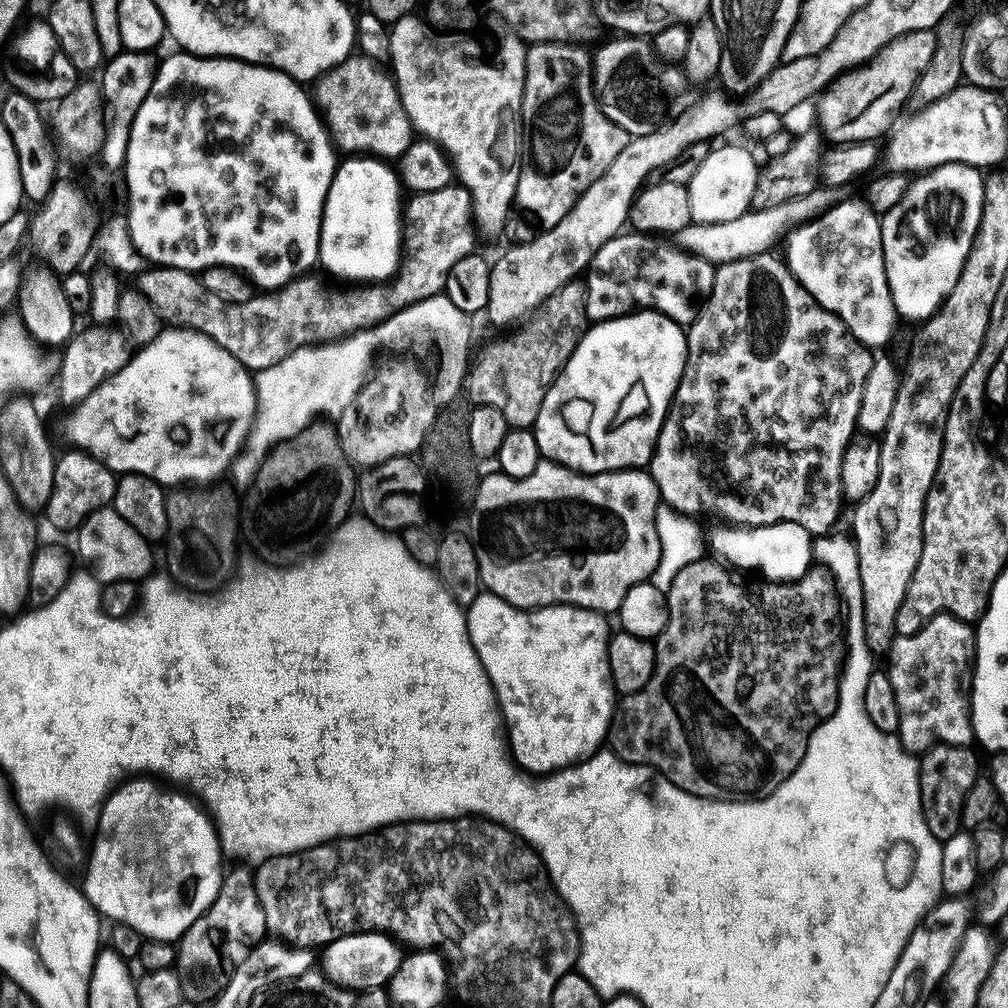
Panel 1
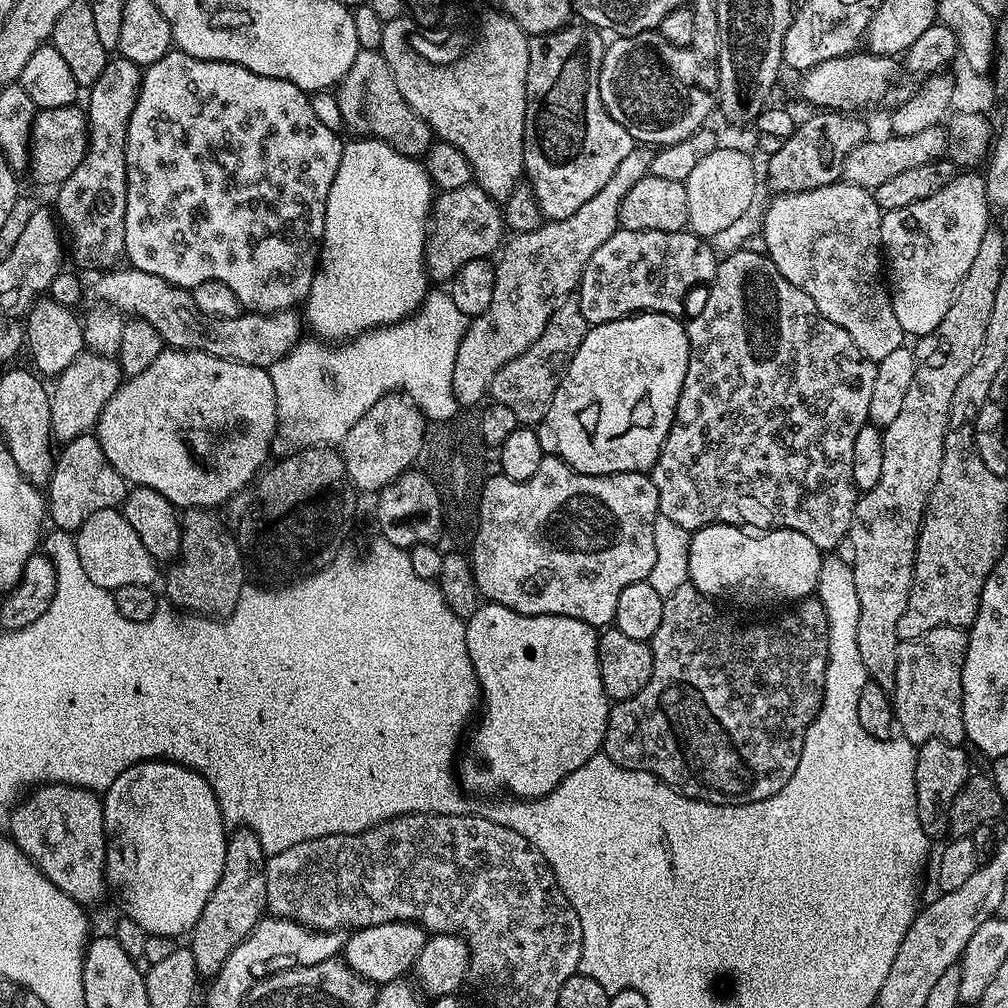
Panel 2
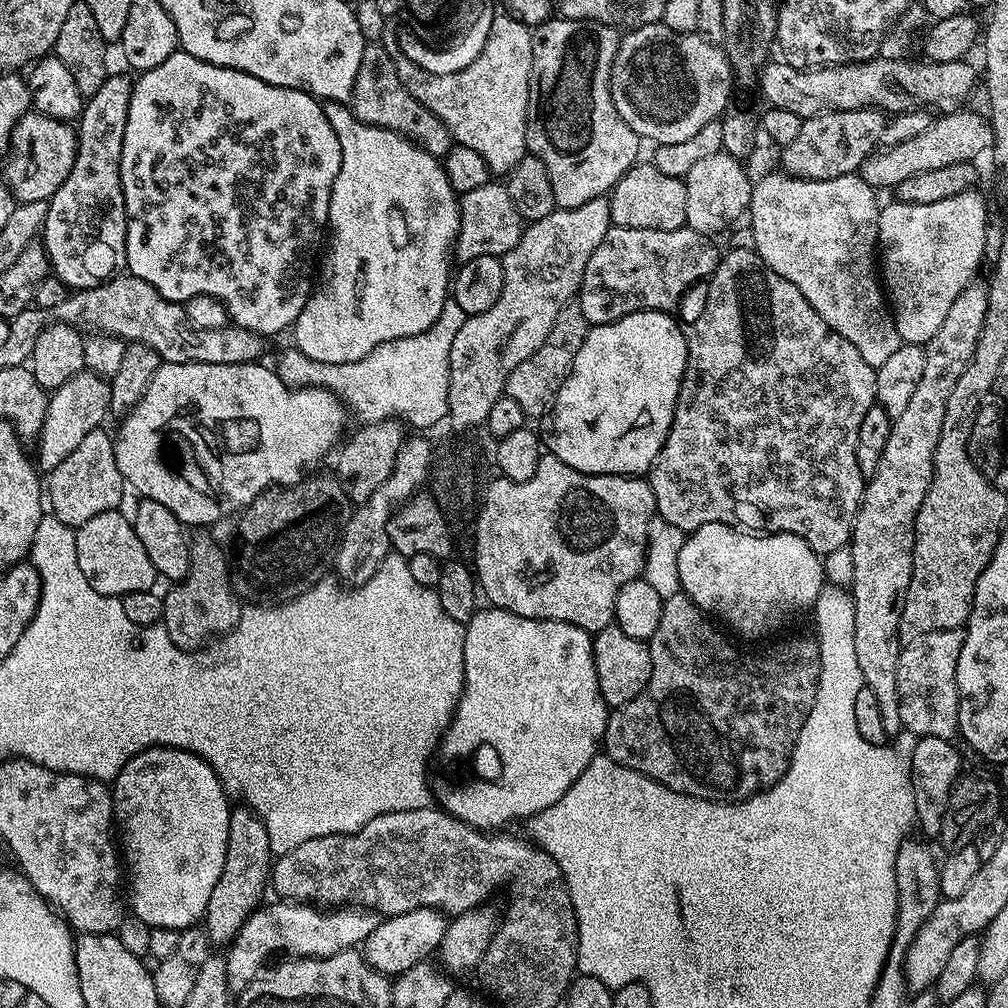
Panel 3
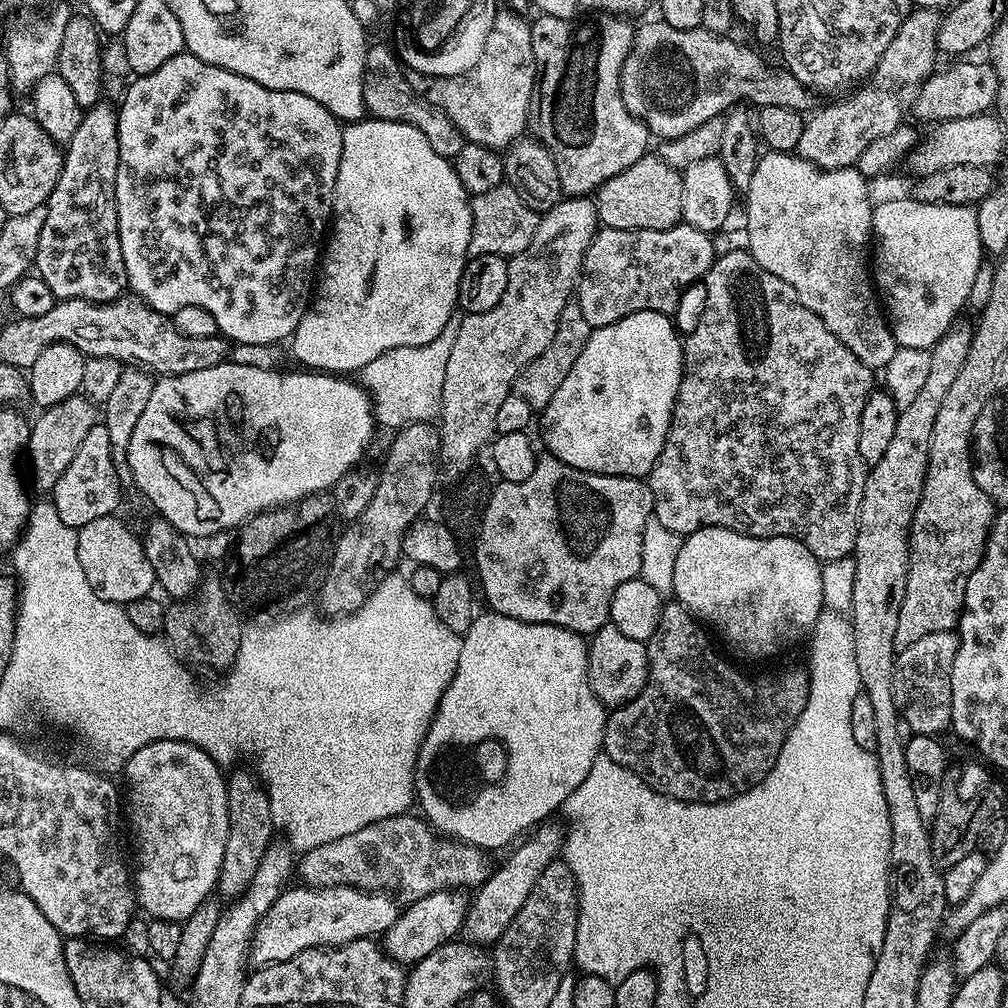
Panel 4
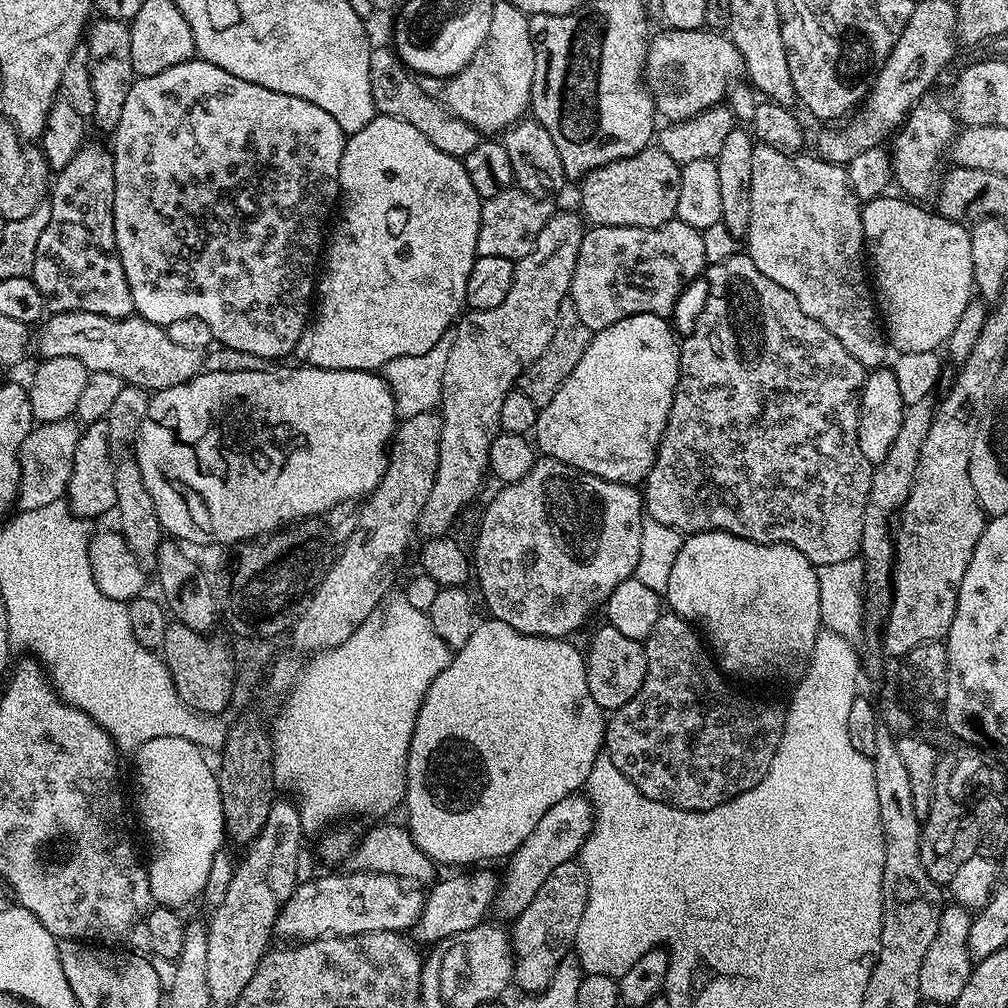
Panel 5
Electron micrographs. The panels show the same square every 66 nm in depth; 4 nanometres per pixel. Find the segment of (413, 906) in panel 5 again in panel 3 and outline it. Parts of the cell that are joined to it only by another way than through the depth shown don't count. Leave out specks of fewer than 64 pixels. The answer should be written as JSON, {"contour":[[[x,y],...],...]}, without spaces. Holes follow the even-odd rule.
{"contour":[[[299,902],[276,903],[280,904],[265,903],[257,908],[251,918],[244,921],[239,934],[227,949],[226,974],[228,987],[233,993],[243,992],[258,974],[281,958],[333,956],[355,949],[363,945],[370,934],[374,934],[382,919],[380,913],[359,906],[336,906],[325,910]]]}

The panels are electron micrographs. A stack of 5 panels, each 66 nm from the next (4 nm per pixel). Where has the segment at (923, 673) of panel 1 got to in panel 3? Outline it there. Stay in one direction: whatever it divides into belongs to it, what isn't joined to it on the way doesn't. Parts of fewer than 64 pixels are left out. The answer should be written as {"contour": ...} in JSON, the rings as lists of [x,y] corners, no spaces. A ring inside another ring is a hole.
{"contour":[[[947,628],[927,632],[909,639],[900,649],[898,658],[898,702],[900,723],[913,732],[913,737],[933,736],[952,740],[959,733],[958,706],[960,695],[956,685],[958,654],[962,654],[963,631]]]}

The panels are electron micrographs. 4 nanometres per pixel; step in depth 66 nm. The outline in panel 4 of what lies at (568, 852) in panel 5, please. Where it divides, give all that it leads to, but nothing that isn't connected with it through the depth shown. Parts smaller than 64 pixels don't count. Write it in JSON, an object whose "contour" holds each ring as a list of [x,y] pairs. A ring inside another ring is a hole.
{"contour":[[[545,822],[539,825],[531,835],[521,839],[507,853],[507,855],[509,854],[508,861],[501,868],[499,865],[488,877],[488,881],[475,889],[462,929],[462,936],[465,941],[477,946],[495,945],[496,941],[502,938],[502,934],[510,926],[510,922],[514,922],[514,918],[518,914],[518,910],[522,910],[526,898],[530,898],[530,890],[534,890],[542,870],[546,870],[546,866],[550,866],[553,860],[561,855],[566,832],[561,825],[559,828],[558,825],[552,823]]]}

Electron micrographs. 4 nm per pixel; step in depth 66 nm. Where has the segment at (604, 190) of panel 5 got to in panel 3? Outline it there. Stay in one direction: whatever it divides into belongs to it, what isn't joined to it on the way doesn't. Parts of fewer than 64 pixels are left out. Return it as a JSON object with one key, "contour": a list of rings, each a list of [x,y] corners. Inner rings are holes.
{"contour":[[[633,164],[630,171],[612,187],[607,202],[610,206],[610,218],[617,228],[678,230],[688,223],[683,179],[673,175],[671,171],[663,172],[652,164]]]}

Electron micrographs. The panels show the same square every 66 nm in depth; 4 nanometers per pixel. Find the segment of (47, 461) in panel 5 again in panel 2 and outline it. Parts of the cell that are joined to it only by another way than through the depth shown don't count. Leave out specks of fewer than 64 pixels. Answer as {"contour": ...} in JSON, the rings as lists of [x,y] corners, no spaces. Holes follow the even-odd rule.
{"contour":[[[82,354],[61,376],[55,377],[56,389],[51,389],[50,395],[50,426],[52,439],[56,442],[67,442],[91,433],[96,427],[106,402],[117,392],[122,383],[120,365],[111,356]]]}

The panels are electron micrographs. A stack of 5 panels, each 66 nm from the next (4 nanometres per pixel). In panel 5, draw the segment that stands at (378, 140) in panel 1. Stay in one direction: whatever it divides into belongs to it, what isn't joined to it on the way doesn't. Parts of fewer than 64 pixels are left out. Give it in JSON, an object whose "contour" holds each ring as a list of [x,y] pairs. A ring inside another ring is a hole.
{"contour":[[[376,46],[372,49],[370,94],[374,94],[374,106],[379,115],[410,122],[410,126],[414,126],[414,130],[422,130],[422,134],[426,134],[426,138],[430,138],[430,142],[438,146],[438,150],[442,150],[442,154],[463,158],[466,154],[470,154],[470,150],[474,150],[474,146],[478,146],[478,142],[482,139],[481,133],[477,132],[474,126],[462,122],[462,118],[449,112],[444,105],[430,98],[430,94],[426,94],[422,86],[418,86],[416,76],[400,63],[399,56],[391,47]]]}

